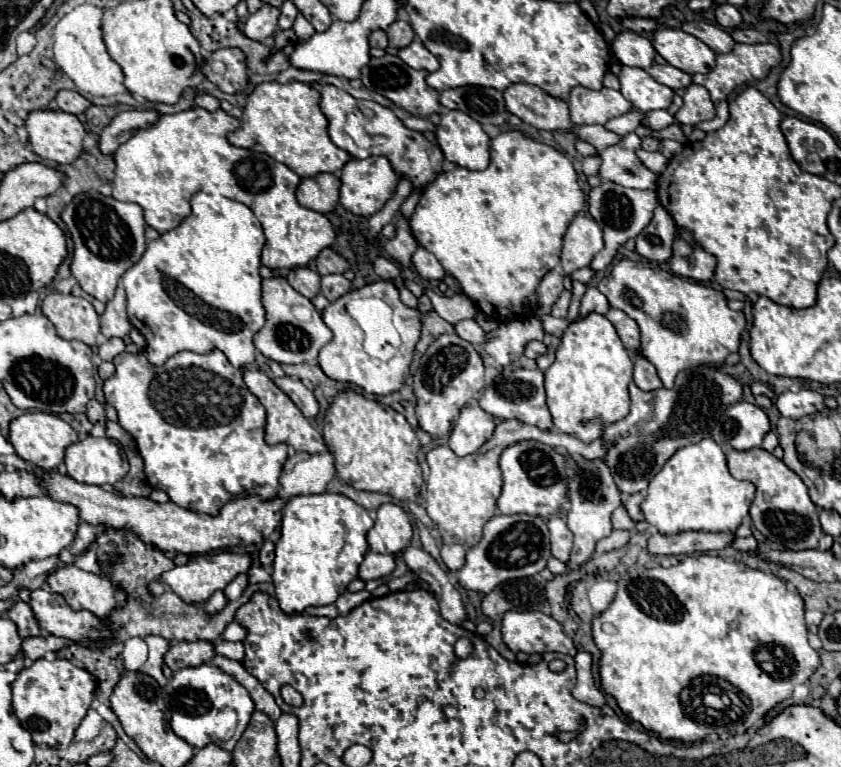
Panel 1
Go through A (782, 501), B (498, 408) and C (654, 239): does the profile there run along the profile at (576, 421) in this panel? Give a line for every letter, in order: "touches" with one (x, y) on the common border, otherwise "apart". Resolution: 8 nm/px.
A: apart
B: touches (546, 401)
C: apart

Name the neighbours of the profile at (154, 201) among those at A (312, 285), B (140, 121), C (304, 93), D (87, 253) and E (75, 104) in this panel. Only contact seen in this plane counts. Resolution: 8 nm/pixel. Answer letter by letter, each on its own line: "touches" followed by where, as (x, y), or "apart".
A: touches (294, 267)
B: touches (133, 133)
C: touches (258, 151)
D: touches (135, 203)
E: apart

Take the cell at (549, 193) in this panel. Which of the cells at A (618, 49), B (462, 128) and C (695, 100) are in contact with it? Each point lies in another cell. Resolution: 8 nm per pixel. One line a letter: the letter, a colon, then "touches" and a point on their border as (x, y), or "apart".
A: apart
B: touches (482, 169)
C: apart

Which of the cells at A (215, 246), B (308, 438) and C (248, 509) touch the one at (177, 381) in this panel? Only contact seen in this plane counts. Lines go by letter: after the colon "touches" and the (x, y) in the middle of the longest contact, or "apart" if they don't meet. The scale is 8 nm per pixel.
A: touches (195, 353)
B: touches (265, 413)
C: touches (222, 505)

